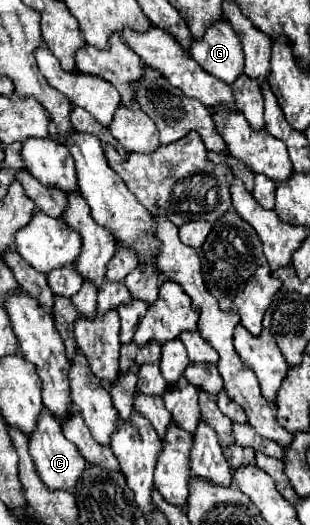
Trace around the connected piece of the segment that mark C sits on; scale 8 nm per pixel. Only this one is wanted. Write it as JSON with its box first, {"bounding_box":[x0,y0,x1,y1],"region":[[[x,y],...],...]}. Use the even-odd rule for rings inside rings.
{"bounding_box":[28,408,86,490],"region":[[[44,408],[44,412],[40,412],[40,420],[36,422],[36,428],[28,434],[28,450],[30,450],[30,456],[36,464],[36,470],[42,478],[42,482],[48,488],[70,490],[80,480],[82,470],[86,466],[78,448],[70,440],[64,438],[62,428],[60,428],[60,420],[56,420],[52,416],[52,412],[46,412],[46,408]]]}

